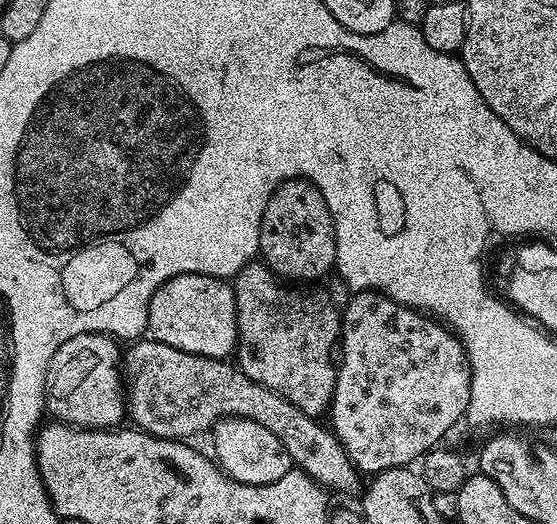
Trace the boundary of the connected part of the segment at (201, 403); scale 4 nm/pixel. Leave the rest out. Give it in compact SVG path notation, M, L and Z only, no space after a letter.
M138 339L124 350L123 384L127 390L128 420L142 433L180 441L193 439L189 437L204 429L212 430L222 417L251 419L259 427L267 427L287 447L294 466L311 475L325 490L336 494L353 493L357 488L358 492L362 488L362 474L349 460L348 451L332 428L324 429L318 418L308 417L295 403L283 399L283 395L247 379L228 360L179 351L162 341Z

